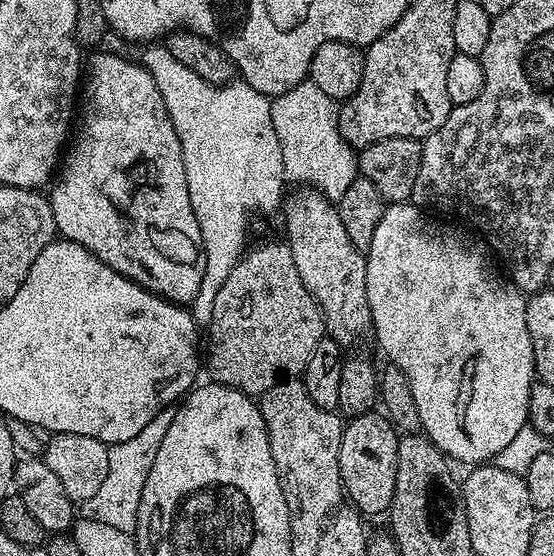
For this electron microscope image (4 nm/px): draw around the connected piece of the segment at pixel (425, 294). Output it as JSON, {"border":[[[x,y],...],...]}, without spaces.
{"border":[[[409,200],[389,203],[383,209],[380,224],[376,224],[372,244],[369,250],[365,251],[365,255],[372,334],[378,337],[379,348],[390,357],[387,358],[389,365],[400,368],[404,376],[408,376],[412,397],[416,399],[416,409],[420,411],[421,433],[425,434],[433,442],[434,447],[446,455],[447,459],[455,463],[456,461],[467,462],[467,467],[470,468],[489,463],[498,452],[515,439],[516,432],[520,431],[520,428],[527,426],[530,417],[530,388],[536,381],[536,375],[532,336],[528,332],[528,316],[526,315],[527,295],[523,294],[499,269],[495,255],[477,233],[466,228],[459,228],[454,224],[447,224],[442,220],[435,220],[422,207],[415,206]]]}

